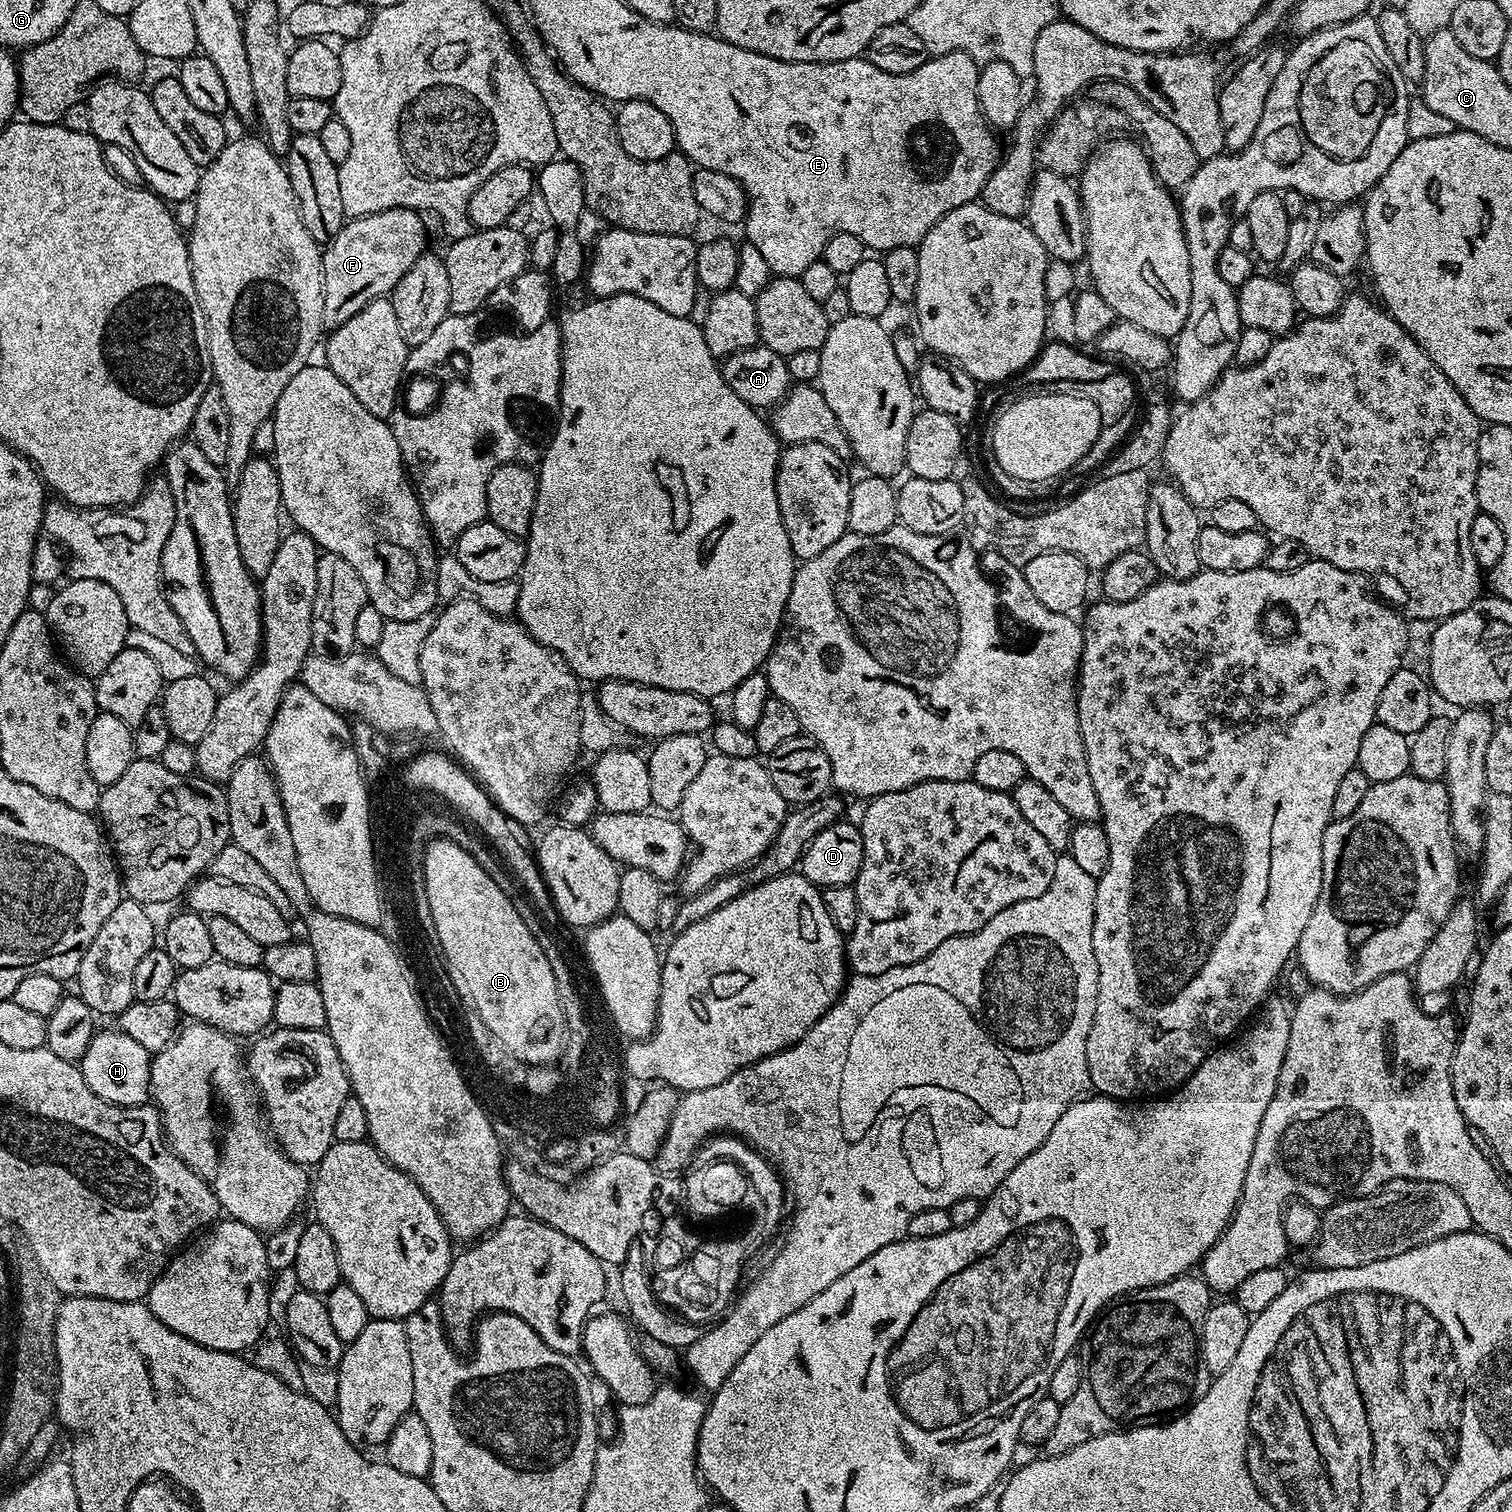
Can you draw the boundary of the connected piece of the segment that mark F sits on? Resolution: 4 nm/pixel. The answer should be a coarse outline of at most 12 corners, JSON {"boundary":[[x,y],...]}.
{"boundary":[[425,217],[349,219],[322,252],[324,322],[387,297],[425,255]]}

